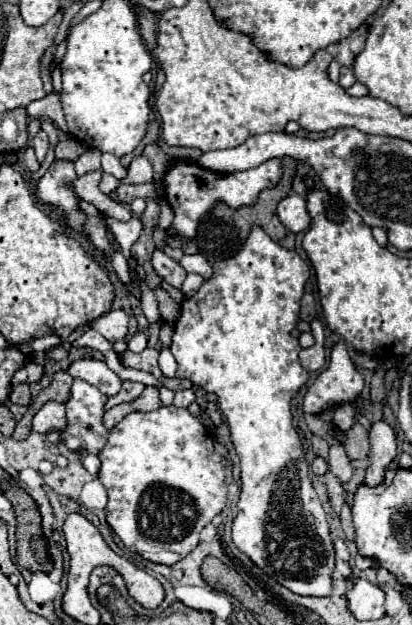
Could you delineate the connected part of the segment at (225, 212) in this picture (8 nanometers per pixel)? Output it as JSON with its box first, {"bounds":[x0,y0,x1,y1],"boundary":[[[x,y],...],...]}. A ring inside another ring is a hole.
{"bounds":[195,180,291,262],"boundary":[[[281,180],[277,186],[273,188],[265,188],[257,202],[251,204],[251,206],[241,206],[237,210],[233,210],[231,206],[227,206],[225,202],[219,202],[217,206],[213,206],[199,222],[199,228],[197,228],[197,236],[195,236],[195,244],[199,248],[199,252],[209,260],[209,262],[215,262],[215,260],[227,260],[231,256],[235,256],[239,252],[239,248],[243,246],[243,242],[247,240],[249,236],[249,230],[253,226],[261,226],[273,240],[281,240],[287,230],[285,226],[279,222],[279,218],[275,216],[275,208],[279,204],[279,200],[283,200],[283,196],[287,196],[287,192],[291,190],[291,182],[285,182]]]}

